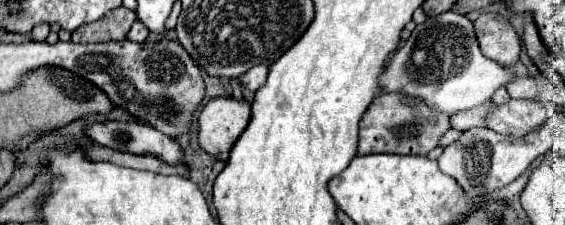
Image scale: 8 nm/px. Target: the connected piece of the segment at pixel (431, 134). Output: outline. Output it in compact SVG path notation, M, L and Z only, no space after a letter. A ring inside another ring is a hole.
M404 94L376 96L360 120L360 144L358 154L420 154L426 156L438 146L438 138L450 130L448 116L430 110L422 100L408 98Z

